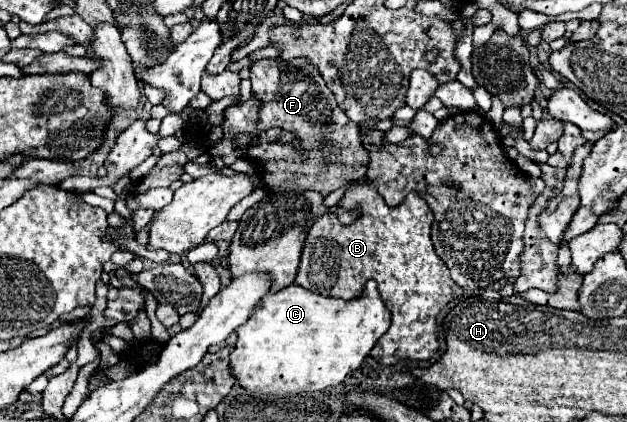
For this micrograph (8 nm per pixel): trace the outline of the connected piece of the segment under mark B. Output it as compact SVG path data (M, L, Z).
M350 182L342 200L338 202L344 210L358 210L360 216L344 226L340 224L338 216L334 212L328 212L320 216L312 228L308 230L300 268L296 274L296 284L300 284L306 290L314 292L326 292L334 298L354 298L362 292L362 284L366 280L376 280L378 292L392 312L392 324L388 332L378 340L378 344L372 348L372 356L380 364L394 364L396 360L428 360L438 350L438 334L436 334L436 316L444 304L450 300L462 296L462 288L450 278L450 270L444 266L444 262L434 252L432 240L430 240L430 228L432 228L432 212L426 202L422 202L422 196L418 192L410 192L402 204L388 206L384 198L378 194L378 190L364 182Z

